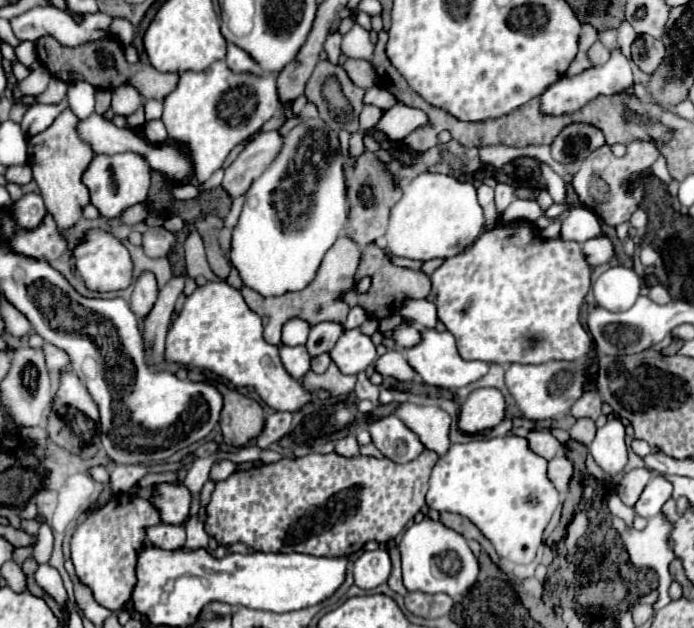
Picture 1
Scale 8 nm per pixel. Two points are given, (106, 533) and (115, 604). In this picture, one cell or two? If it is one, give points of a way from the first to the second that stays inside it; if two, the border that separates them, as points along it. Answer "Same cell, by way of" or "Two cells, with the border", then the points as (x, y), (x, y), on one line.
Same cell, by way of (110, 601)

